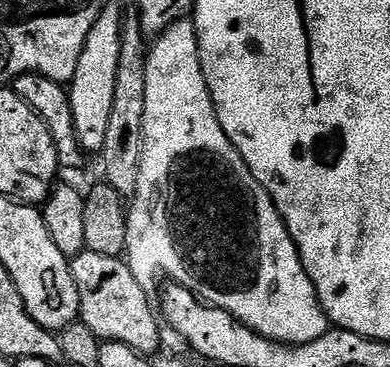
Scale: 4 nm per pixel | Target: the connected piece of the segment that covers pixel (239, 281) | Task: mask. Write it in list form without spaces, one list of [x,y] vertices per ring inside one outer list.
[[[184,19],[173,23],[160,36],[154,38],[147,54],[147,66],[145,67],[145,127],[143,128],[143,154],[141,155],[141,167],[137,187],[129,201],[127,209],[127,248],[125,260],[130,269],[142,271],[142,269],[156,269],[159,273],[167,276],[168,282],[185,287],[198,295],[200,299],[216,309],[229,311],[241,323],[245,323],[253,331],[257,331],[263,337],[271,341],[280,341],[286,345],[300,345],[301,343],[313,343],[321,335],[325,335],[329,328],[327,312],[321,307],[319,296],[315,290],[315,284],[309,279],[305,267],[299,258],[297,247],[273,203],[273,199],[257,183],[253,171],[241,159],[237,147],[225,135],[221,123],[215,114],[215,108],[211,102],[211,96],[205,83],[205,75],[199,58],[199,44],[197,43],[197,31],[194,20]]]

